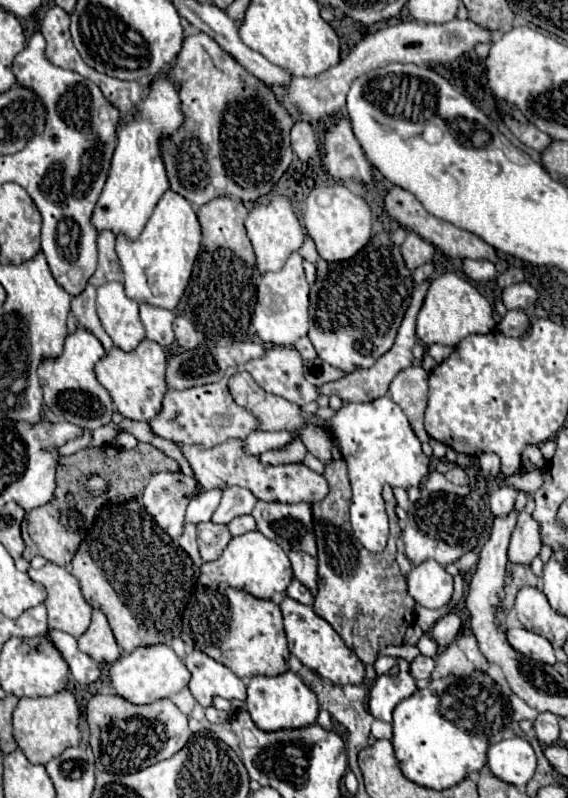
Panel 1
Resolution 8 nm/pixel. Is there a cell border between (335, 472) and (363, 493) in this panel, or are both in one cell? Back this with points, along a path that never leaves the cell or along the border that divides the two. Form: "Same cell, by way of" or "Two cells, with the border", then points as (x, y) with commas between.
Two cells, with the border (341, 457), (346, 461), (351, 482), (352, 497), (349, 513), (352, 530), (356, 538), (362, 543), (362, 546), (366, 548)

